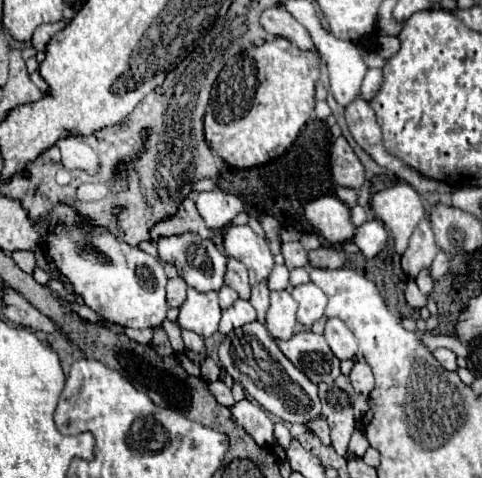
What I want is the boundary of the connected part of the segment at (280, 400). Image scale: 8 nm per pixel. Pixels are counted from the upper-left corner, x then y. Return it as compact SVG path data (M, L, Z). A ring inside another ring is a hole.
M254 321L244 329L236 329L226 335L224 343L220 345L220 361L228 375L238 381L254 401L282 421L304 423L320 415L316 385L284 357L262 323Z

